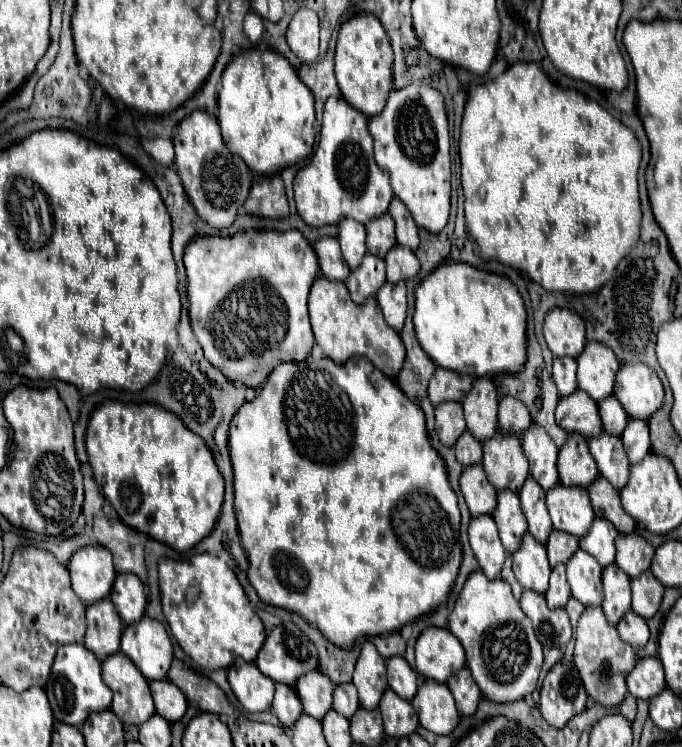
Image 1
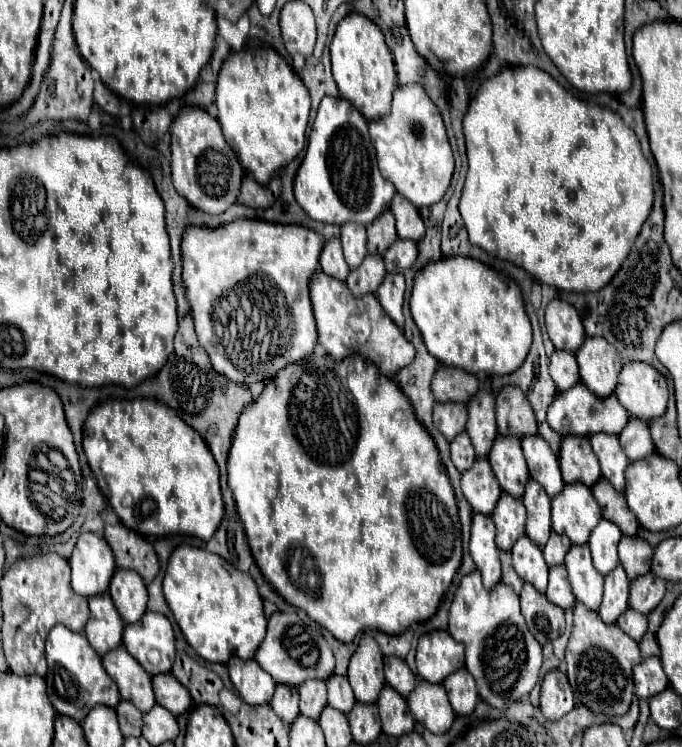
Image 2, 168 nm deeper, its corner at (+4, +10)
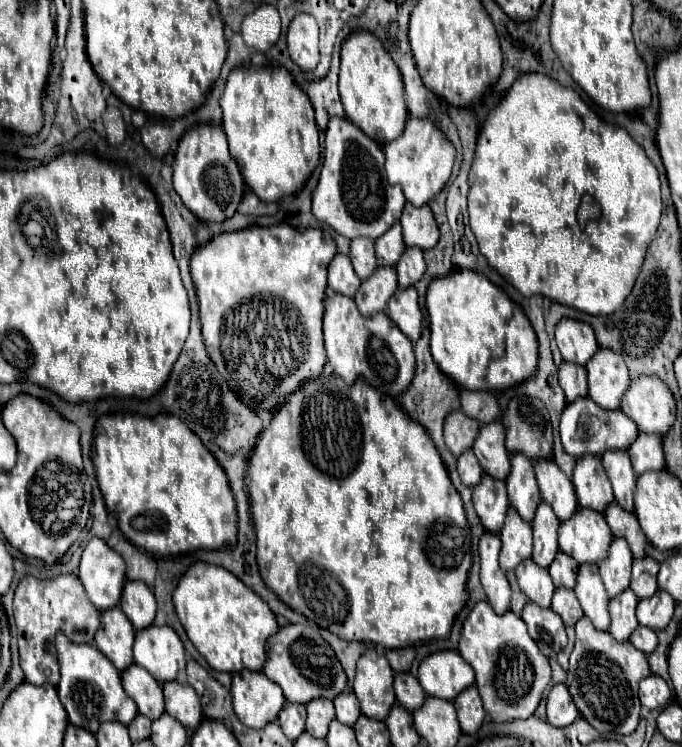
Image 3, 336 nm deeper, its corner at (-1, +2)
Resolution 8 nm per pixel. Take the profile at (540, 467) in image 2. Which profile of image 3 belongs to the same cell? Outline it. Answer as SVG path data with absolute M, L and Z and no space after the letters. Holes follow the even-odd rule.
M542 458L542 462L534 462L534 472L542 500L552 506L552 510L560 520L568 520L578 508L572 480L566 474L562 474L562 470L550 458Z

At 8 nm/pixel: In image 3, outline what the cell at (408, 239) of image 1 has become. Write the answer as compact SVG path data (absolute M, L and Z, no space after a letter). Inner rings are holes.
M406 204L400 224L402 224L402 234L404 234L406 246L418 246L422 250L436 246L438 226L436 226L436 220L428 206L416 208L416 206Z

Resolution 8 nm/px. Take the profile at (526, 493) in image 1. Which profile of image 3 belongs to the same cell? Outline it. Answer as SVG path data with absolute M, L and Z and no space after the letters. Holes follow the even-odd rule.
M540 502L532 520L532 528L534 528L532 558L538 566L548 568L550 562L554 560L558 552L558 534L556 534L558 526L560 526L560 520L556 518L554 510L546 502Z

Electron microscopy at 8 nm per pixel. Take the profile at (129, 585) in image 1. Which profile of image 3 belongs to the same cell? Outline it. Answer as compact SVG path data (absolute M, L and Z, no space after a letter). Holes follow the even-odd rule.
M126 582L120 598L120 608L136 630L150 626L156 616L154 594L144 582Z

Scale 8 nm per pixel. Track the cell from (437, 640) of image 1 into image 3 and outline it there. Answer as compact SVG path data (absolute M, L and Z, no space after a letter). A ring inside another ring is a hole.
M442 650L420 662L418 680L428 696L454 700L466 686L474 684L474 670L456 650Z

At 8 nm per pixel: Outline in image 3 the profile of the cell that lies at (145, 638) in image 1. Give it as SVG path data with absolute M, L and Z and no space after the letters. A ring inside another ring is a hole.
M148 626L146 630L136 632L136 642L134 642L134 662L142 668L146 668L160 684L176 680L178 672L184 670L186 666L186 652L182 646L182 640L170 626Z

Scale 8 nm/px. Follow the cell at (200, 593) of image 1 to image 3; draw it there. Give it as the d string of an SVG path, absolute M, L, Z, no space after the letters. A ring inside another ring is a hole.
M192 564L178 580L174 608L190 642L214 670L262 670L266 662L266 640L278 632L276 616L266 602L262 602L262 598L258 598L258 594L254 594L244 582L238 582L234 574L216 564Z

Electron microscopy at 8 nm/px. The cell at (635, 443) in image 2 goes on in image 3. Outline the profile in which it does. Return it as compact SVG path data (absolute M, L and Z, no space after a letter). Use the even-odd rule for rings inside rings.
M640 432L636 442L628 450L634 472L640 476L648 470L662 470L664 468L664 454L662 454L662 436L658 434L644 434Z

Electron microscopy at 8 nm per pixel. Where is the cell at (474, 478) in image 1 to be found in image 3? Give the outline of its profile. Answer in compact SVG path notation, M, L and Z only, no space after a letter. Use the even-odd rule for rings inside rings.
M484 474L482 482L478 482L478 486L472 488L472 504L482 524L486 526L486 530L498 532L502 528L502 522L508 510L506 484L502 480L496 480Z

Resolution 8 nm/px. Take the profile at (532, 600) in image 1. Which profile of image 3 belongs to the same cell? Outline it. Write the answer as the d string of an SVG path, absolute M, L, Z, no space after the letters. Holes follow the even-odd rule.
M528 602L522 612L522 620L528 626L530 636L538 644L540 652L548 658L556 656L566 646L566 628L562 618L550 608L540 608L534 602Z

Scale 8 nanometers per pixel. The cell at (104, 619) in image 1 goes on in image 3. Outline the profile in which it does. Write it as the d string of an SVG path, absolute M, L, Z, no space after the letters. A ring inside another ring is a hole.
M118 606L104 610L100 628L94 636L96 648L122 672L132 664L132 644L134 644L134 626L130 620L118 610Z

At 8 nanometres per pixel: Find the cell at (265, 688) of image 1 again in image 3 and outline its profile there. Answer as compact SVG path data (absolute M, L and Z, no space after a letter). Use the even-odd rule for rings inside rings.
M242 670L232 678L232 702L240 722L250 728L264 728L278 718L284 706L282 688L266 678L262 672Z

